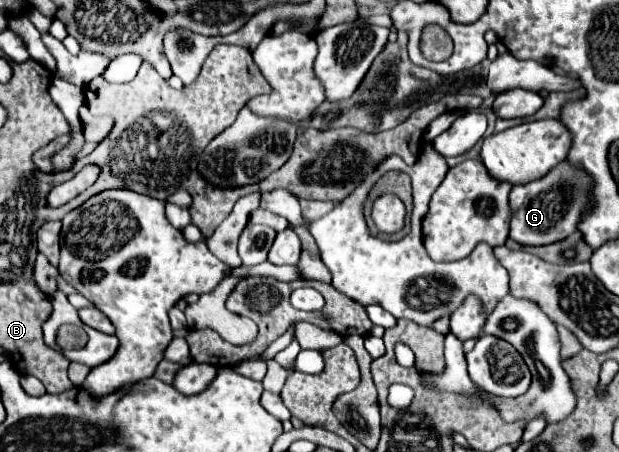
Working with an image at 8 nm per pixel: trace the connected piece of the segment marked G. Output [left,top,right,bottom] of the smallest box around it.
[509,163,591,245]

